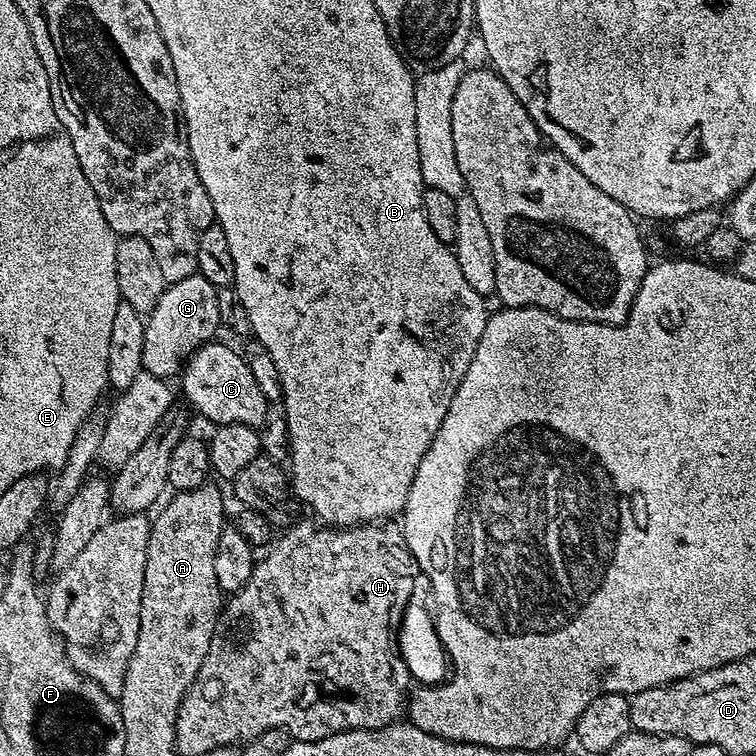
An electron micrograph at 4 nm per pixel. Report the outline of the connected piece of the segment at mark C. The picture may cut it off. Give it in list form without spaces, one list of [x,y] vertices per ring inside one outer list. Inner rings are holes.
[[[209,342],[188,357],[179,377],[184,387],[184,396],[193,404],[195,411],[210,418],[218,425],[241,424],[260,430],[270,415],[267,398],[254,382],[250,366],[246,366],[243,355],[228,344]]]

